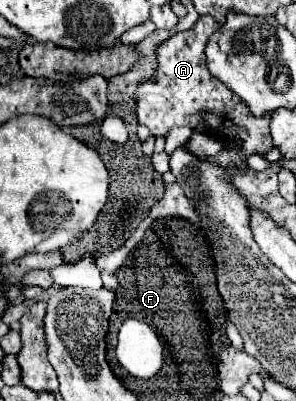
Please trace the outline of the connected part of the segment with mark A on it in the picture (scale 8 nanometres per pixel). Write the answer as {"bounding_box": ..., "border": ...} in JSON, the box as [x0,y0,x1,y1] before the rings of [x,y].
{"bounding_box":[137,16,273,160],"border":[[[201,16],[199,22],[157,48],[159,56],[159,68],[157,76],[149,82],[143,82],[137,88],[137,118],[139,124],[145,124],[153,136],[167,136],[167,132],[173,126],[191,126],[195,128],[197,124],[205,122],[209,126],[209,132],[215,138],[221,140],[243,140],[243,148],[237,150],[237,154],[245,160],[247,154],[263,154],[273,148],[271,144],[271,132],[269,132],[269,118],[257,118],[247,112],[247,106],[235,92],[231,92],[221,80],[213,78],[207,70],[207,60],[205,60],[205,46],[209,36],[219,28],[221,24],[211,20],[211,16]]]}

